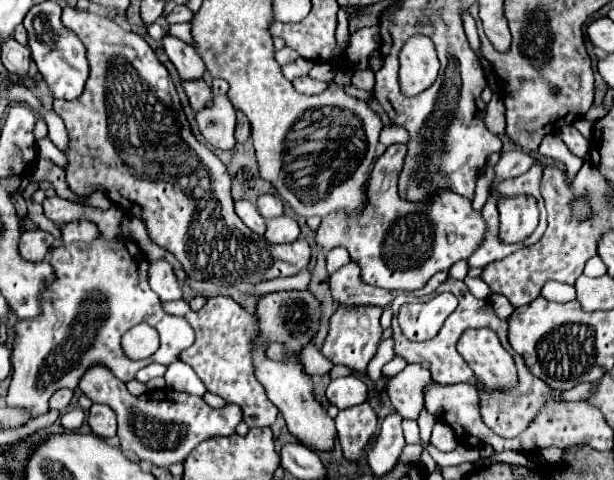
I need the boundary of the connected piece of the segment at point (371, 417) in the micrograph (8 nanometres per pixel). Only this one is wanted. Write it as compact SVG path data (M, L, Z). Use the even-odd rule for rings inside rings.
M368 402L358 404L354 408L344 408L338 412L336 430L348 460L356 460L362 456L366 444L374 438L376 432L376 414Z

